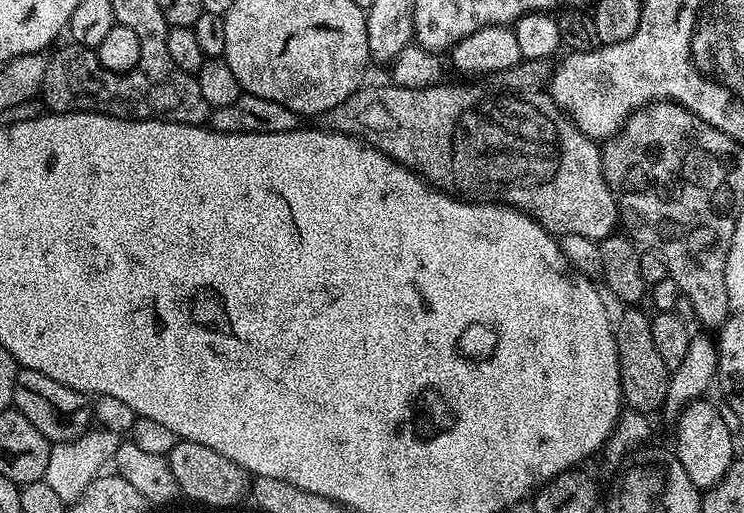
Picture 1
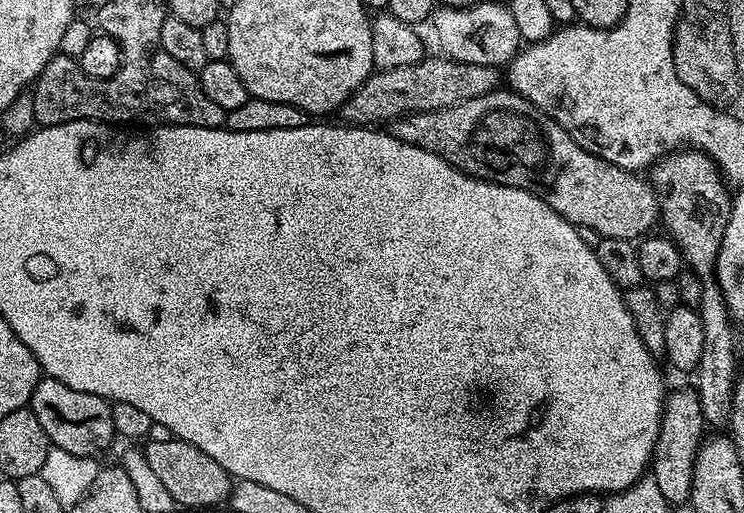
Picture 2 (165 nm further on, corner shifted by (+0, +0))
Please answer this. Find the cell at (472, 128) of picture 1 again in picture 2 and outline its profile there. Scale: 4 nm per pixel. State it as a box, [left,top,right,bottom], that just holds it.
[391,90,660,241]

